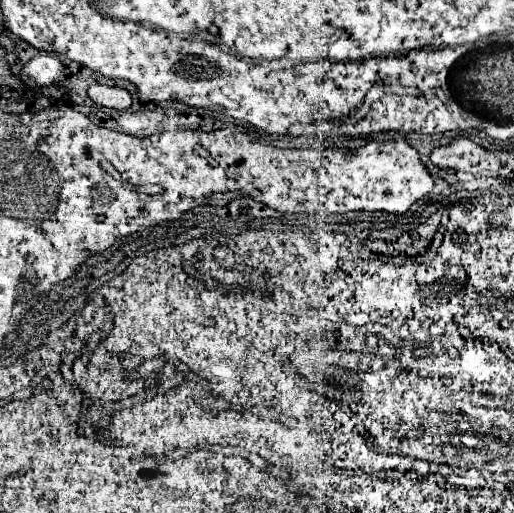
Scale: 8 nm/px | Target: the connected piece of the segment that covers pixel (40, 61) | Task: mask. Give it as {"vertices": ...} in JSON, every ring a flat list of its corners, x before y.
{"vertices":[[37,55,35,59,31,59,23,67,23,75,31,77,39,85,51,85,61,75,61,69,63,69,63,65,61,65,61,61,57,57,53,57,53,55]]}

